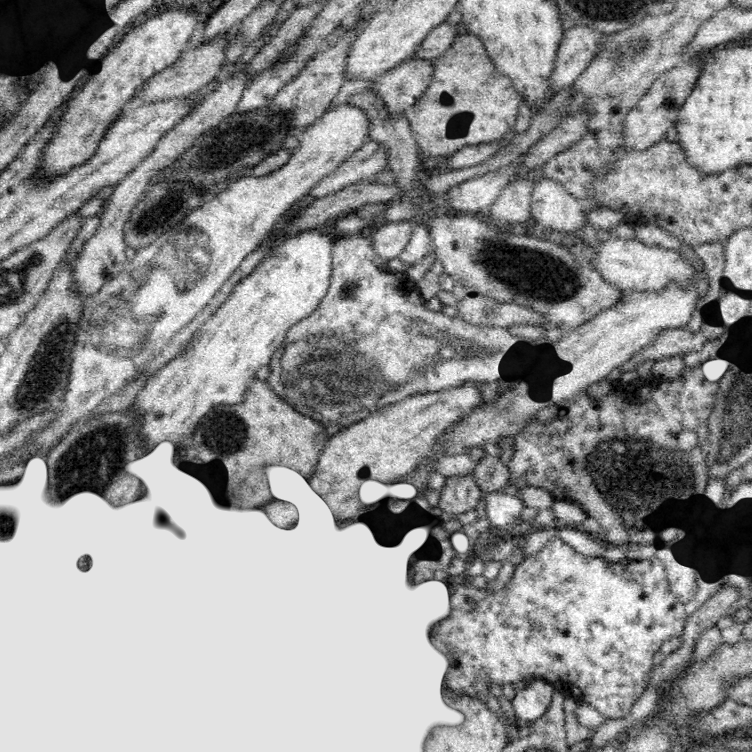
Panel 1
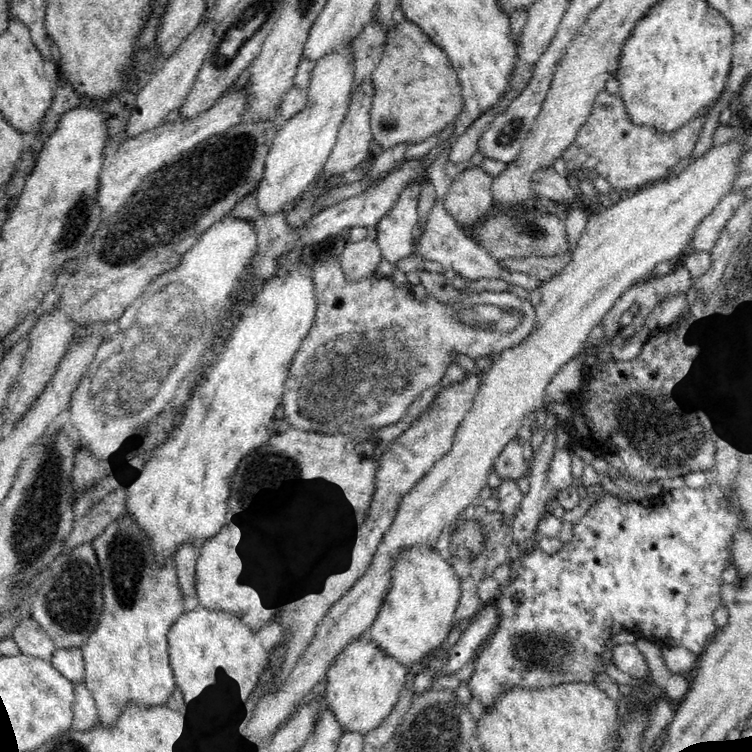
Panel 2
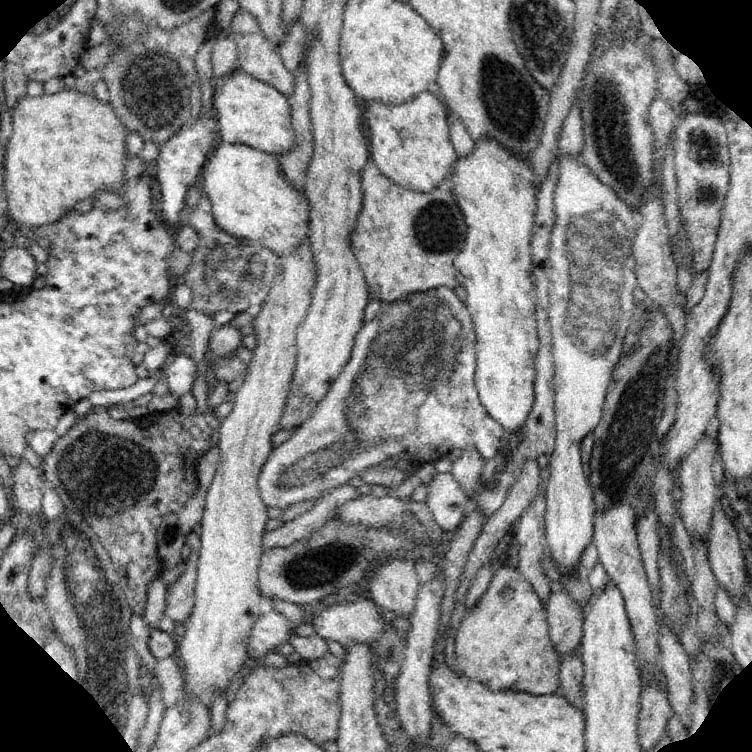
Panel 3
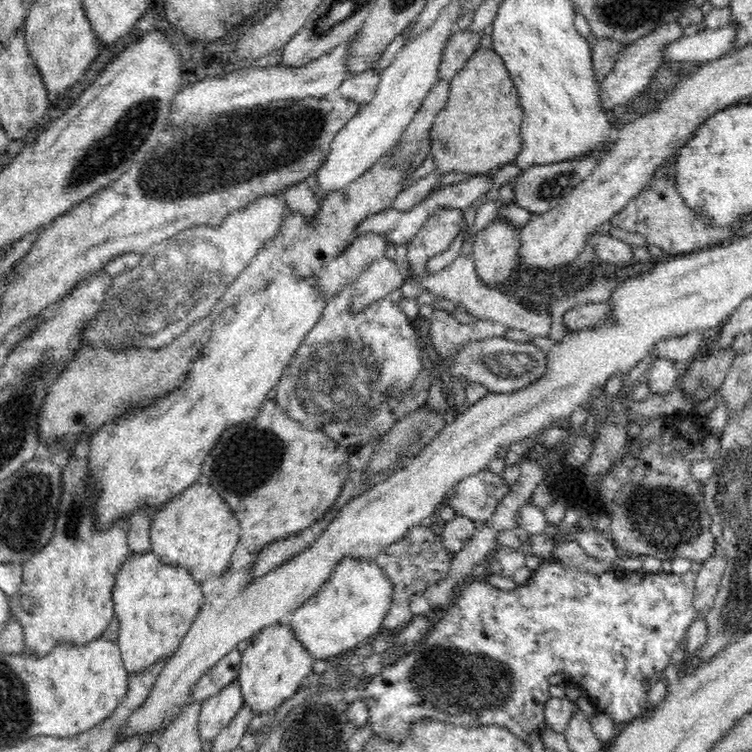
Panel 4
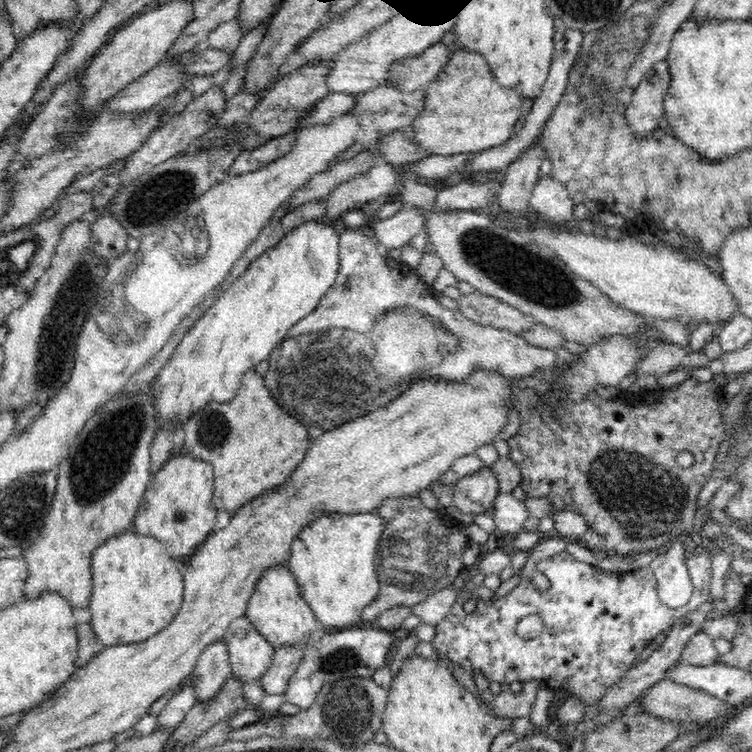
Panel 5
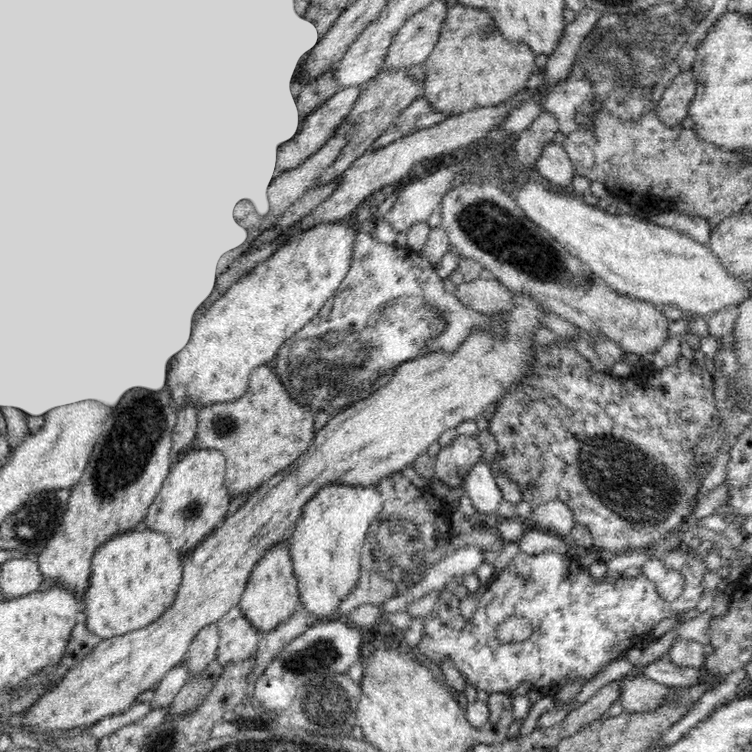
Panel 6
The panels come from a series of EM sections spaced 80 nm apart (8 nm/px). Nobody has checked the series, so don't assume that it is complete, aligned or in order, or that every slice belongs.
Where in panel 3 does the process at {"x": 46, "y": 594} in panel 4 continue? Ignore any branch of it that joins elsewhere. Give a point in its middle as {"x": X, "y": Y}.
{"x": 486, "y": 89}

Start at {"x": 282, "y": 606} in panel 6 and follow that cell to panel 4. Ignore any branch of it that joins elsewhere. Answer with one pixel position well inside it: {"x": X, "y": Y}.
{"x": 272, "y": 666}

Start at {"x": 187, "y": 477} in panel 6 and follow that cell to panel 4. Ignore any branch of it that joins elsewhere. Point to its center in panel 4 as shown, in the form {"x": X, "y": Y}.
{"x": 196, "y": 532}

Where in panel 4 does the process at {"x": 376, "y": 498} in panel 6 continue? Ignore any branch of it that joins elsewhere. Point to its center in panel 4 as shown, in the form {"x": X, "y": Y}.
{"x": 346, "y": 612}

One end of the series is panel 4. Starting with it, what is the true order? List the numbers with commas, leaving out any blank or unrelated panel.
4, 2, 3, 1, 5, 6

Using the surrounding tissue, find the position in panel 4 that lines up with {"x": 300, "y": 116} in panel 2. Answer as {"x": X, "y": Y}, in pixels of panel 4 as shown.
{"x": 366, "y": 109}

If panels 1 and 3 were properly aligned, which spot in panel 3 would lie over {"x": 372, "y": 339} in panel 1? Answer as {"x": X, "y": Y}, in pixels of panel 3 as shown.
{"x": 412, "y": 399}

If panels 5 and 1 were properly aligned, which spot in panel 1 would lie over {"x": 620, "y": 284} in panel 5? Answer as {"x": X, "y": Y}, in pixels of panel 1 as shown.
{"x": 613, "y": 271}

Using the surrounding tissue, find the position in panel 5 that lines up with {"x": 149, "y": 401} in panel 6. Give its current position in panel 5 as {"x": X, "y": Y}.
{"x": 144, "y": 391}

